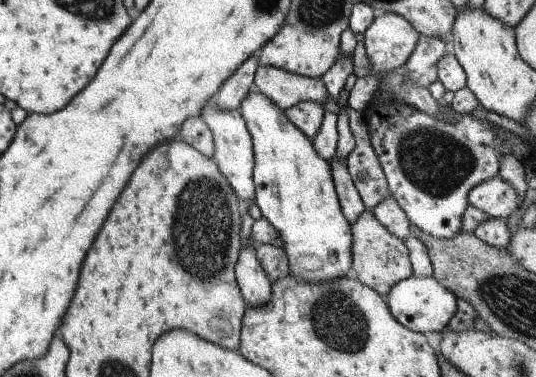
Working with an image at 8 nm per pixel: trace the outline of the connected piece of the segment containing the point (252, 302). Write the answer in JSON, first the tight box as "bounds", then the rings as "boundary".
{"bounds":[234,237,271,307],"boundary":[[[250,237],[249,240],[250,242],[239,247],[234,264],[234,275],[246,305],[254,307],[269,301],[271,283],[256,259],[256,243]]]}

